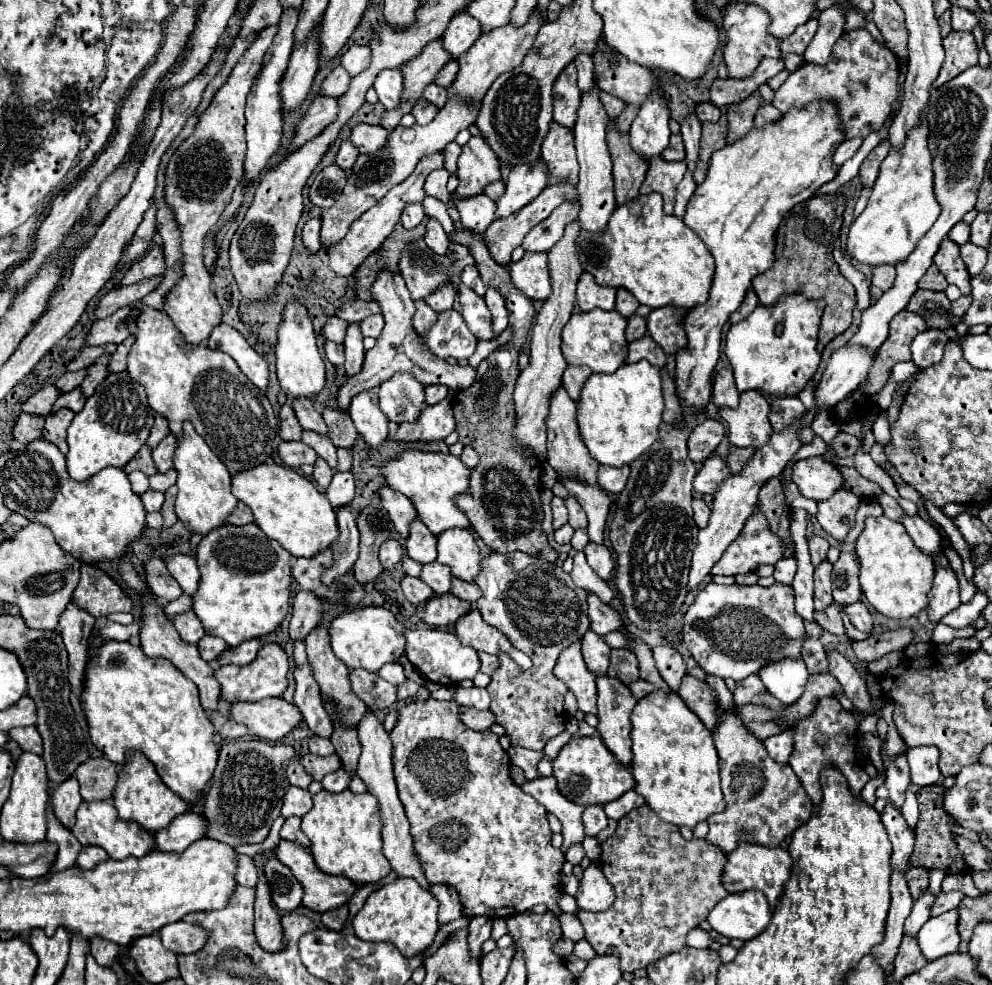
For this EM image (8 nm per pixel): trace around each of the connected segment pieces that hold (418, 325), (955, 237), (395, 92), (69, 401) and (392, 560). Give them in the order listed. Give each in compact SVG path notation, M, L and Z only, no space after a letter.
M417 300L415 306L417 306L417 312L413 316L413 326L417 332L425 332L425 328L429 328L433 320L437 320L437 314L425 304L425 300Z
M957 222L957 224L951 228L949 238L951 238L953 242L957 242L959 246L965 244L965 242L969 242L969 224L965 224L965 222Z
M383 70L373 88L377 90L379 102L387 108L387 110L395 110L401 104L401 92L403 92L403 76L399 70Z
M75 388L75 390L71 390L71 392L61 394L61 396L57 398L53 410L59 410L59 408L65 406L65 408L71 408L73 412L79 412L79 410L83 408L83 404L85 404L85 396L83 396L81 388Z
M387 540L379 550L379 560L385 570L391 570L403 556L403 548L397 540Z

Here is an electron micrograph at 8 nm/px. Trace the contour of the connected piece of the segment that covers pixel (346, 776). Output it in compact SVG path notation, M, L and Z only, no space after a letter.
M339 768L337 772L331 772L329 776L325 776L321 782L323 782L323 788L325 790L343 792L349 786L351 778L353 778L353 772L345 772L345 768Z

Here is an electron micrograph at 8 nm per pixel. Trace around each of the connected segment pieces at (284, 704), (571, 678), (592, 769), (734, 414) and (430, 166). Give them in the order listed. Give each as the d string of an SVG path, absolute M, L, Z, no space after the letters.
M265 698L257 704L235 704L231 716L249 728L251 736L261 740L281 740L303 720L301 710L285 698Z
M581 642L571 644L565 648L553 668L553 674L567 684L567 688L575 694L579 710L585 714L595 714L597 706L597 690L595 690L595 676L585 668L581 656Z
M599 736L571 738L569 744L565 744L559 756L553 760L553 776L559 782L561 794L583 806L607 804L635 788L635 780L629 768L617 762L617 758L609 752Z
M757 390L741 394L739 408L721 408L721 418L729 424L729 440L739 448L761 448L769 442L773 428L769 424L769 402Z
M433 152L433 154L429 154L429 156L423 156L423 160L417 164L415 172L413 172L407 180L403 180L401 184L393 186L393 188L385 194L383 200L379 200L371 210L367 210L361 218L357 218L357 220L353 222L351 230L347 232L347 236L327 252L327 256L329 256L329 266L331 266L333 272L337 272L339 276L345 276L345 278L351 276L353 270L355 270L371 252L375 252L375 250L385 242L385 238L389 236L389 232L393 232L393 224L399 224L401 212L405 210L405 206L407 206L407 204L415 204L415 202L423 202L423 198L427 196L427 194L425 194L425 180L427 180L429 172L443 168L443 158L445 158L443 152Z

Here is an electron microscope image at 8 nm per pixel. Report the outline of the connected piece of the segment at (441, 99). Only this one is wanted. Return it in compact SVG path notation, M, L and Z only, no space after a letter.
M429 84L423 92L423 98L433 102L437 108L443 108L445 102L447 102L447 88L441 88L437 84Z

